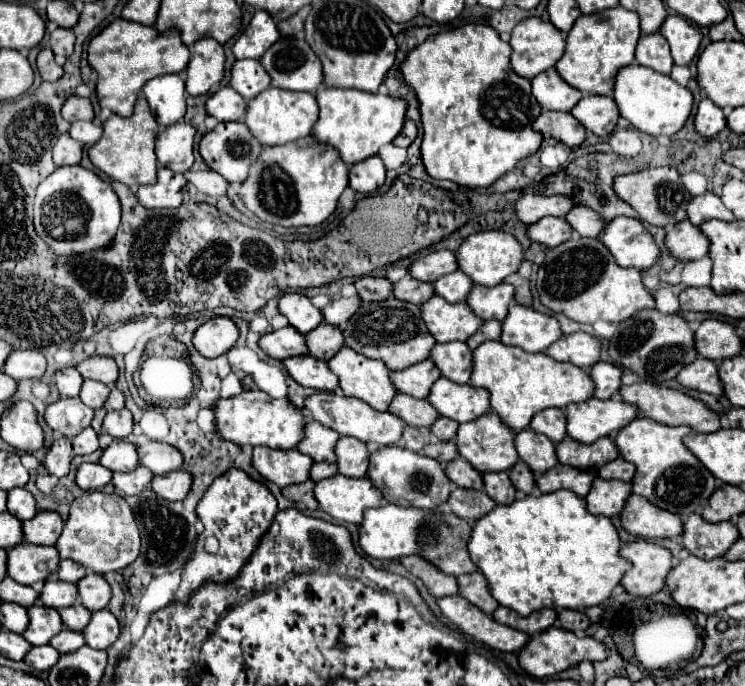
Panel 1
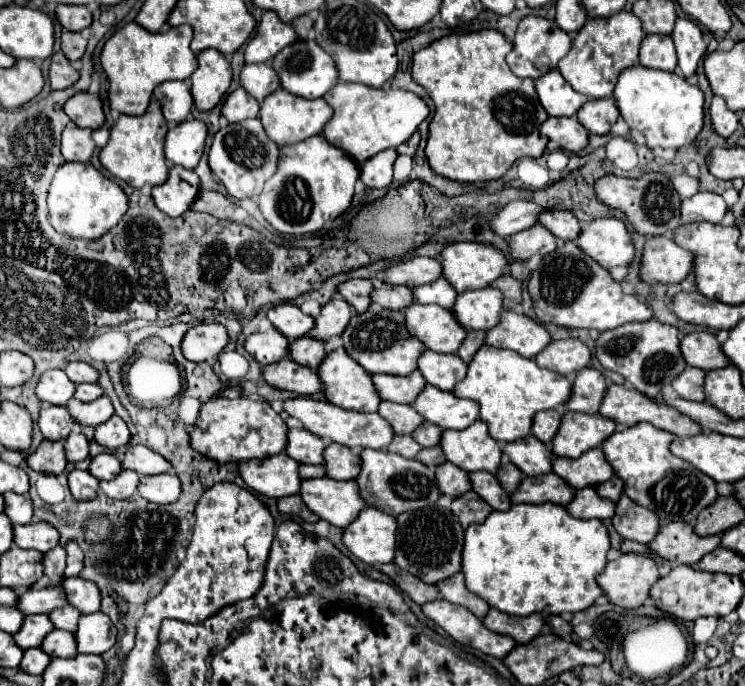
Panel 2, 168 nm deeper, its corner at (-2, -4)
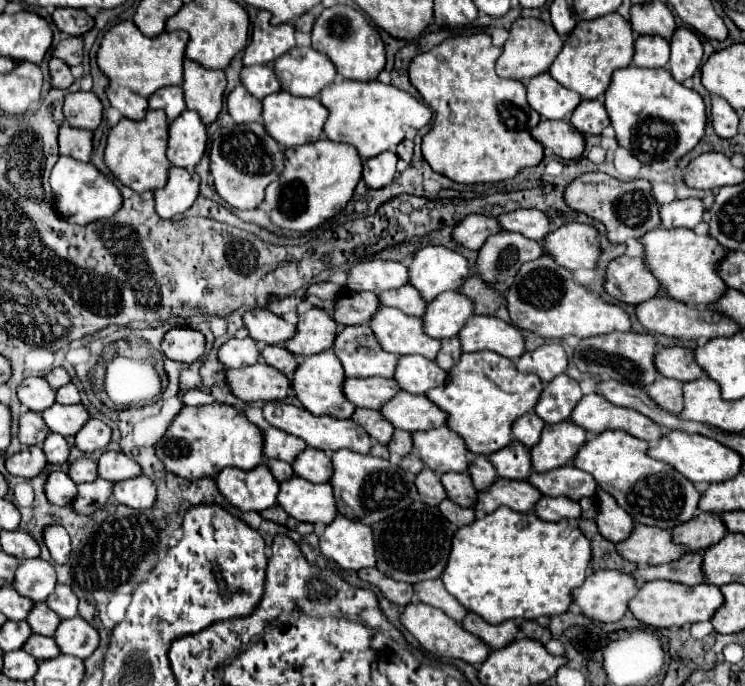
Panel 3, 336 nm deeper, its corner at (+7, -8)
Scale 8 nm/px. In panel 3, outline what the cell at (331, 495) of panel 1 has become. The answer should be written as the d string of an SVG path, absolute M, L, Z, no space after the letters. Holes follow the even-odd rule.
M299 476L281 482L277 504L295 520L311 524L331 524L337 518L337 502L331 484L313 484Z

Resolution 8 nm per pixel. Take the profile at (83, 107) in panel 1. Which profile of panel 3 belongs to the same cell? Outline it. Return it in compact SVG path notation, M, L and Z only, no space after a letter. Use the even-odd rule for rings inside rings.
M75 92L65 96L63 114L69 126L95 130L103 116L103 104L93 92Z

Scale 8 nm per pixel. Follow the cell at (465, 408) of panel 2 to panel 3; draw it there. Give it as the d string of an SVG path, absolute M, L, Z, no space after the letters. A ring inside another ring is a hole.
M399 392L393 400L381 406L381 414L395 426L407 432L419 432L427 428L439 428L443 424L443 412L435 408L423 394Z

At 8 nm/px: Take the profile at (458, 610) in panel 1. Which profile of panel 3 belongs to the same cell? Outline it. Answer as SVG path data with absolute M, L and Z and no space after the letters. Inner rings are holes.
M411 602L405 606L403 614L401 614L401 622L403 626L433 654L439 656L449 656L449 658L461 658L469 664L483 664L483 660L489 656L489 646L483 644L483 640L471 636L471 632L467 632L465 628L461 628L461 624L457 624L455 620L451 620L443 610L427 606L423 602Z

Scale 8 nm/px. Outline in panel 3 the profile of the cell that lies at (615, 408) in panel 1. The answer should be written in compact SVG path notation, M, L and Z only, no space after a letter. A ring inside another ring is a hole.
M573 422L547 424L535 448L531 448L531 464L537 472L561 468L577 456L581 444L587 442L587 432Z

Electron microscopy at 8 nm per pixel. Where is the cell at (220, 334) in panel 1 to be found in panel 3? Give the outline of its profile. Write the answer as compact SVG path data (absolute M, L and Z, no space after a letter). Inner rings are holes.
M171 328L163 342L163 354L169 360L191 364L189 358L201 358L205 354L205 336L193 328Z

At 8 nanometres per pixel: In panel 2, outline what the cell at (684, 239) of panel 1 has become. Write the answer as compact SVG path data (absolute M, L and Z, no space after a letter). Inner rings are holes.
M671 237L647 238L640 264L640 280L646 284L678 284L692 268L692 256L672 244Z

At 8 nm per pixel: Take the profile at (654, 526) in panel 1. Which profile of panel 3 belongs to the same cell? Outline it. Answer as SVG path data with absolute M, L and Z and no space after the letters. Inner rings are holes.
M603 490L597 492L597 506L599 506L599 514L595 522L599 526L599 532L615 544L627 540L627 536L633 532L635 526L631 516L613 500L611 494Z

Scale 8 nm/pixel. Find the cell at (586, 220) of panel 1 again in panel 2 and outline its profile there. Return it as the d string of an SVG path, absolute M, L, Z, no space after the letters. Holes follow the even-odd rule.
M544 210L538 216L538 224L544 226L546 230L550 230L554 236L558 238L566 238L566 240L574 240L574 236L580 234L580 222L572 216L572 212L564 212L564 210Z

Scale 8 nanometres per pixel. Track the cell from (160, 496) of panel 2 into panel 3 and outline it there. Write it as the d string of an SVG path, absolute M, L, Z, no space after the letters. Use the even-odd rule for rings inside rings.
M137 476L137 478L115 482L115 488L113 488L113 498L119 504L125 504L137 510L153 508L155 496L157 496L157 488L149 476Z

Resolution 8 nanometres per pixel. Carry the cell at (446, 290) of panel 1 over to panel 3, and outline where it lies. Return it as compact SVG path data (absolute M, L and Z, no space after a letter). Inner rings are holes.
M411 284L397 288L397 290L381 292L379 300L381 300L381 306L399 308L407 316L423 316L425 308L427 308L427 300L423 300L423 296L419 296L419 292L415 292L415 288L411 288Z

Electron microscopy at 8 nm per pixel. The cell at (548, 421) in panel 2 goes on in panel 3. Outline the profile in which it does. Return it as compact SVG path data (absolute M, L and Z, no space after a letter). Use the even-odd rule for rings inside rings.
M527 412L519 420L515 420L513 436L519 442L523 442L527 448L533 448L541 438L543 426L545 426L545 422L539 420L539 416L535 416L535 412Z

